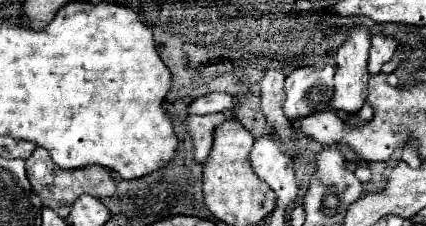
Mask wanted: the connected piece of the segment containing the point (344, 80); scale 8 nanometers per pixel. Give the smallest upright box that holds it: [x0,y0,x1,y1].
[332,27,370,115]

